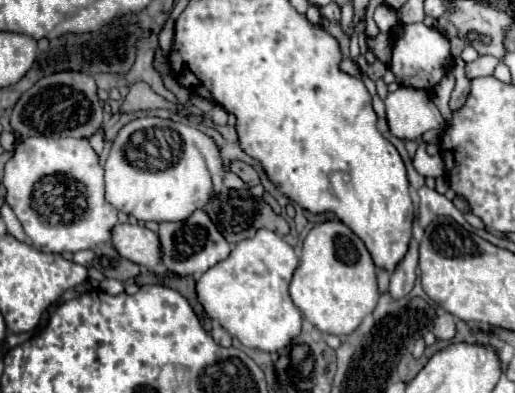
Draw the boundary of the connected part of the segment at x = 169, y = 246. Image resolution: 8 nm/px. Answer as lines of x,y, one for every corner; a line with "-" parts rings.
194,211
192,217
180,223
160,223
160,243
162,243
162,265
166,265
168,271
178,273
178,275
194,275
194,273
204,273
216,263
224,261
230,255
230,245
218,233
214,221
208,217
206,211

